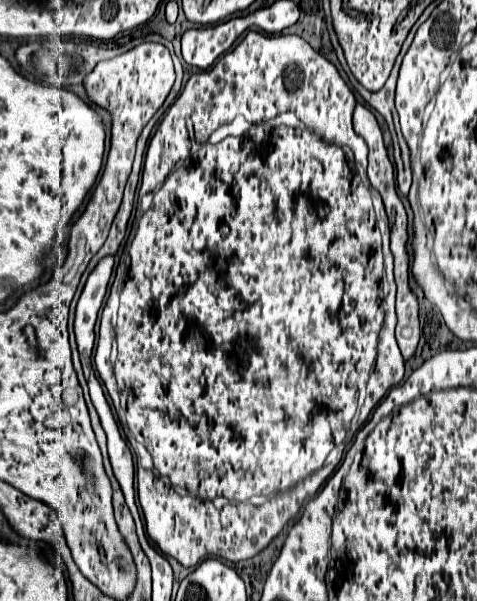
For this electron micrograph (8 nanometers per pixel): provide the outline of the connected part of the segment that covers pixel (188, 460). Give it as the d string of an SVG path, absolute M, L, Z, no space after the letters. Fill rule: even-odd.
M249 31L249 33L247 33L247 35L245 35L245 37L243 37L243 41L241 41L241 43L239 43L239 45L237 45L237 47L235 47L235 49L231 49L231 51L229 51L229 53L225 53L225 55L223 55L223 57L221 57L221 59L219 59L219 61L217 61L217 63L215 63L215 65L213 65L213 67L211 67L211 69L207 69L207 71L201 71L201 73L195 73L195 75L191 75L191 79L189 79L189 81L187 81L187 85L185 85L185 89L183 89L183 91L181 91L181 95L179 95L179 97L177 97L177 101L175 101L175 103L173 103L173 105L171 105L171 107L169 107L169 111L167 111L167 117L165 117L165 119L163 119L163 121L161 121L161 125L159 125L159 129L157 129L157 133L155 133L155 135L153 135L153 139L151 139L151 143L149 143L149 149L147 149L147 151L146 151L146 155L145 155L145 161L144 161L144 167L143 167L143 172L142 172L142 183L141 183L141 188L140 188L140 189L139 189L139 197L140 197L140 198L141 198L141 197L143 197L143 195L147 195L147 193L155 193L155 189L159 189L159 187L160 187L160 186L161 186L161 189L159 189L159 191L157 191L157 193L155 193L155 197L153 197L153 205L151 205L151 207L149 207L149 209L147 209L147 211L145 211L145 213L143 213L143 217L140 217L140 219L139 219L139 220L138 220L138 225L137 225L137 227L134 227L134 228L133 228L133 230L132 230L132 233L131 233L131 235L130 235L130 236L129 236L129 239L128 239L128 241L127 241L127 244L126 244L126 246L125 246L125 249L124 249L124 252L123 252L123 253L122 253L122 255L121 255L121 257L120 257L120 261L119 261L119 264L118 264L118 266L117 266L117 268L116 268L116 271L115 271L115 274L116 274L116 276L115 276L115 279L114 279L114 282L113 282L113 284L112 284L112 286L111 286L111 289L110 289L110 294L109 294L109 297L108 297L108 299L107 299L107 305L105 305L105 309L103 309L103 311L102 311L102 313L103 313L103 317L101 317L101 322L100 322L100 331L99 331L99 343L97 343L97 349L96 349L96 353L95 353L95 369L96 369L96 371L99 371L99 377L100 377L100 379L102 379L102 381L103 381L103 382L104 382L104 384L105 384L105 386L106 386L106 389L107 389L107 391L108 391L108 394L109 394L109 396L110 396L110 398L111 398L111 399L112 399L112 402L113 402L113 406L114 406L114 408L115 408L115 411L116 411L116 414L117 414L117 415L118 415L118 416L117 416L117 417L118 417L118 420L119 420L119 423L120 423L120 426L121 426L121 428L122 428L122 431L123 431L123 433L124 433L124 435L125 435L125 437L126 437L126 439L127 439L127 441L128 441L128 442L129 442L129 443L130 443L130 446L131 446L131 448L132 448L132 450L133 450L133 451L134 451L134 453L135 453L135 455L136 455L136 458L137 458L137 463L138 463L138 465L139 465L139 466L142 466L142 467L139 467L139 469L137 469L137 499L139 499L139 503L140 503L140 506L141 506L141 508L142 508L142 511L143 511L143 515L144 515L144 518L145 518L145 527L146 527L146 532L147 532L147 533L149 533L149 537L151 537L151 539L153 539L153 541L155 541L155 543L157 543L157 545L159 545L159 549L161 549L161 551L163 551L163 553L165 553L165 555L169 555L169 557L175 557L175 559L177 559L177 561L179 561L179 563L181 563L181 565L185 565L185 567L195 567L195 565L197 565L197 563L199 563L199 561L203 561L203 559L207 559L207 555L215 555L215 557L221 557L221 559L227 559L227 561L231 561L231 563L237 563L237 561L243 561L243 559L249 559L249 557L255 557L255 553L259 553L259 551L261 551L261 549L265 549L265 547L267 547L267 545L269 545L269 543L271 543L271 539L273 539L273 537L275 537L275 535L277 535L277 533L279 533L279 531L281 531L281 529L283 529L283 527L285 527L285 525L287 525L287 521L289 521L289 519L295 519L295 518L296 518L296 517L297 517L297 516L298 516L298 514L299 514L299 512L300 512L300 509L301 509L301 507L302 507L302 506L303 506L303 504L304 504L304 503L305 503L305 501L306 501L306 500L307 500L307 499L308 499L308 498L309 498L309 497L313 497L313 496L314 496L314 495L315 495L315 494L316 494L316 493L315 493L315 492L317 492L317 491L318 491L318 490L319 490L319 488L320 488L320 486L319 486L319 487L316 487L316 486L314 486L314 487L313 487L313 486L312 486L312 485L311 485L311 482L310 482L310 483L308 483L308 482L307 482L307 485L306 485L306 484L305 484L305 479L307 479L307 477L311 477L311 475L313 475L313 473L315 473L315 471L319 471L319 469L321 469L321 467L323 467L323 463L325 463L325 459L327 459L327 455L329 455L329 453L331 453L331 451L333 451L333 450L337 450L337 449L339 449L339 447L340 447L340 445L341 445L341 444L342 444L342 443L343 443L343 444L344 444L344 445L345 445L345 448L346 448L346 445L347 445L347 444L348 444L348 443L349 443L349 442L350 442L350 441L351 441L351 440L352 440L352 438L353 438L353 437L354 437L354 436L355 436L355 434L356 434L356 433L357 433L357 431L358 431L358 430L359 430L359 429L360 429L360 428L361 428L361 427L362 427L362 425L363 425L363 424L365 424L365 422L367 422L367 421L368 421L368 417L369 417L369 415L370 415L370 414L369 414L369 413L371 413L371 411L373 411L373 409L375 409L375 405L377 405L377 403L380 403L380 401L381 401L381 399L383 399L383 395L385 395L385 393L387 393L387 391L389 391L389 389L391 389L391 387L395 387L395 385L397 385L397 383L399 383L399 381L401 381L401 379L403 379L403 371L405 371L405 359L403 359L403 355L401 355L401 351L399 351L399 347L397 347L397 341L396 341L396 337L395 337L395 327L396 327L396 324L397 324L397 316L396 316L396 310L395 310L395 298L396 298L396 289L397 289L397 287L396 287L396 283L394 283L394 282L395 282L395 279L394 279L394 264L393 264L393 255L392 255L392 253L391 253L391 250L390 250L390 229L389 229L389 223L388 223L388 218L387 218L387 215L386 215L386 211L385 211L385 207L384 207L384 205L383 205L383 202L382 202L382 199L381 199L381 198L380 198L380 197L377 197L377 199L375 199L375 200L374 200L374 204L375 204L375 205L373 205L373 207L374 207L374 211L375 211L375 213L371 213L371 193L369 193L369 189L367 189L367 187L365 187L365 185L363 185L363 183L361 183L361 179L359 179L359 175L357 175L357 169L355 169L355 163L353 163L353 161L349 161L349 157L347 157L347 155L345 155L345 153L343 153L343 149L341 149L341 147L339 147L339 145L347 145L347 147L349 147L349 149L351 149L351 151L353 151L353 153L354 153L354 157L355 157L355 161L356 161L356 162L357 162L357 163L359 163L359 164L361 164L361 165L362 165L362 166L363 166L363 167L364 167L364 168L366 168L366 167L367 167L367 164L368 164L368 159L367 159L367 157L368 157L368 147L367 147L367 145L365 145L365 141L363 141L363 139L361 139L361 137L359 137L359 135L357 135L357 133L355 133L355 131L353 131L353 123L351 123L351 119L353 119L353 111L355 111L355 105L357 105L357 99L355 99L355 95L353 95L353 91L351 91L351 89L349 89L349 87L347 87L347 83L345 83L345 81L343 81L343 79L341 79L341 75L339 75L339 71L337 71L337 67L335 67L335 65L333 65L333 63L331 63L331 61L327 61L327 59L325 59L325 57L323 57L323 55L319 55L319 53L317 53L317 51L315 51L315 49L313 49L313 47L311 47L311 45L309 45L309 43L307 43L307 41L303 41L303 39L301 39L301 37L297 37L297 35L284 35L284 34L281 34L281 33L279 33L279 34L272 34L272 35L271 35L271 36L269 36L269 35L266 35L266 34L264 34L264 33L262 33L262 32L257 32L257 31ZM213 87L217 87L217 89L221 89L221 101L217 101L217 103L221 103L221 105L197 105L197 103L209 103L209 91L213 91ZM187 119L191 119L191 123L193 123L193 135L195 135L195 141L197 141L197 143L199 143L199 141L207 141L207 142L206 142L206 143L203 143L203 145L201 145L201 148L200 148L200 149L199 149L199 151L197 151L197 155L193 155L193 157L187 157L187 153L189 153L189 149L191 149L191 139L189 139L189 133L187 133L187 127L185 127L185 125L187 125ZM265 121L268 121L268 123L267 123L267 124L268 124L268 125L270 125L270 126L272 126L272 122L273 122L273 123L274 123L274 125L273 125L273 127L274 127L274 129L269 129L269 127L262 127L262 126L263 126L263 124L259 124L259 123L262 123L262 122L265 122ZM375 214L376 214L376 218L377 218L377 223L378 223L378 228L379 228L379 230L380 230L380 232L381 232L381 235L382 235L382 251L381 251L381 243L379 243L379 239L377 239L377 229L375 229ZM148 467L150 467L150 468L151 468L151 469L152 469L152 470L153 470L153 471L154 471L154 472L155 472L155 473L157 473L157 474L158 474L158 476L160 476L160 477L163 477L163 479L169 479L169 483L171 483L171 485L173 485L173 486L174 486L174 487L181 487L181 488L183 488L183 489L187 489L187 493L179 493L179 489L171 489L171 485L163 485L163 481L159 481L159 477L157 477L157 475L153 475L153 473L151 473L151 471L147 471L147 469L148 469ZM215 497L227 497L227 499L232 499L232 500L231 500L231 501L230 501L230 500L229 500L229 503L228 503L228 504L229 504L229 505L227 505L227 504L226 504L226 505L225 505L225 507L221 507L221 509L217 509L217 507L215 507L215 505L213 505L213 499L215 499Z

